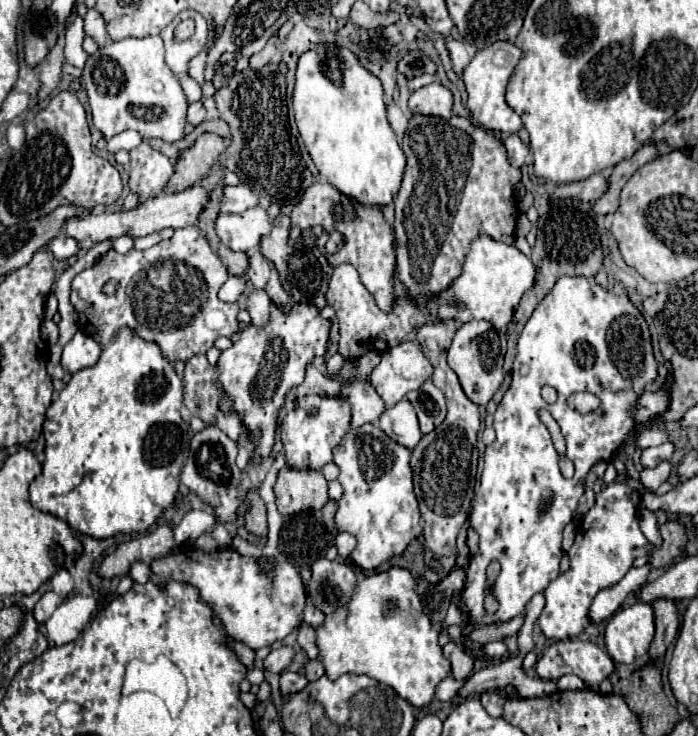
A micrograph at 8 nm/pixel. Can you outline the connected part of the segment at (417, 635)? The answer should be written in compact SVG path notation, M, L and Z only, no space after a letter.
M390 568L380 574L360 576L348 606L328 614L324 626L316 630L316 638L326 676L330 680L338 680L342 674L368 674L374 680L380 680L380 684L388 684L398 696L404 696L404 700L416 708L430 704L438 684L450 674L450 664L438 644L438 630L434 630L430 618L422 610L414 578L408 570L402 568Z

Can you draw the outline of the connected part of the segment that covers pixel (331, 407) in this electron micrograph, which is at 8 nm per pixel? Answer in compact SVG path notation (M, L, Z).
M304 396L292 412L288 412L280 424L280 438L286 448L286 466L290 468L316 468L332 462L336 444L348 434L352 420L352 408L338 396Z

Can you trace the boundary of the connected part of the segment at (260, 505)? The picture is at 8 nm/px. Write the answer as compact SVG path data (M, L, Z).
M250 488L248 490L248 500L250 500L250 510L244 516L244 526L258 536L266 536L268 526L266 526L266 504L260 498L258 490Z

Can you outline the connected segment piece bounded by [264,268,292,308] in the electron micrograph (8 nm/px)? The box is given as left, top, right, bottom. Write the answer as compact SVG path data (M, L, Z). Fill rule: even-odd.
M272 268L272 276L270 276L270 282L266 284L266 294L270 296L270 300L274 302L274 304L280 304L280 308L288 308L288 304L292 304L292 298L284 292L284 288L282 288L282 284L280 284L280 278L278 278L278 274L276 274L276 270Z

